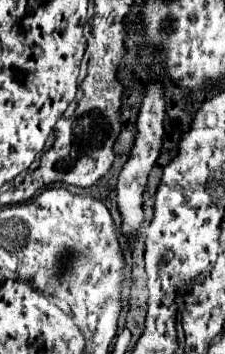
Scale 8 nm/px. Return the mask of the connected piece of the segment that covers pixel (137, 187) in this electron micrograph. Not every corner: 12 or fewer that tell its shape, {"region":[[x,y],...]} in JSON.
{"region":[[163,85],[141,103],[137,139],[117,181],[123,231],[139,229],[141,193],[159,157]]}

